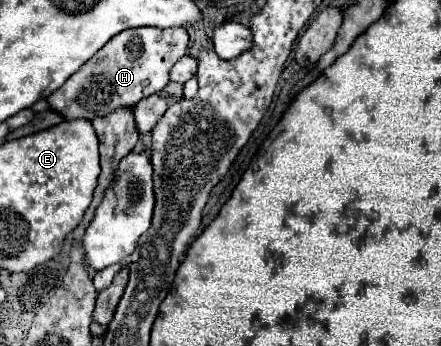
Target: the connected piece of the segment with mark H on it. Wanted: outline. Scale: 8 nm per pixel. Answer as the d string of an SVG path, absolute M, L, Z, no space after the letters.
M136 27L118 33L94 57L90 57L78 73L74 73L48 99L50 107L64 113L66 119L92 119L118 109L120 105L136 105L140 99L158 93L170 81L172 65L186 55L188 33L184 27Z

